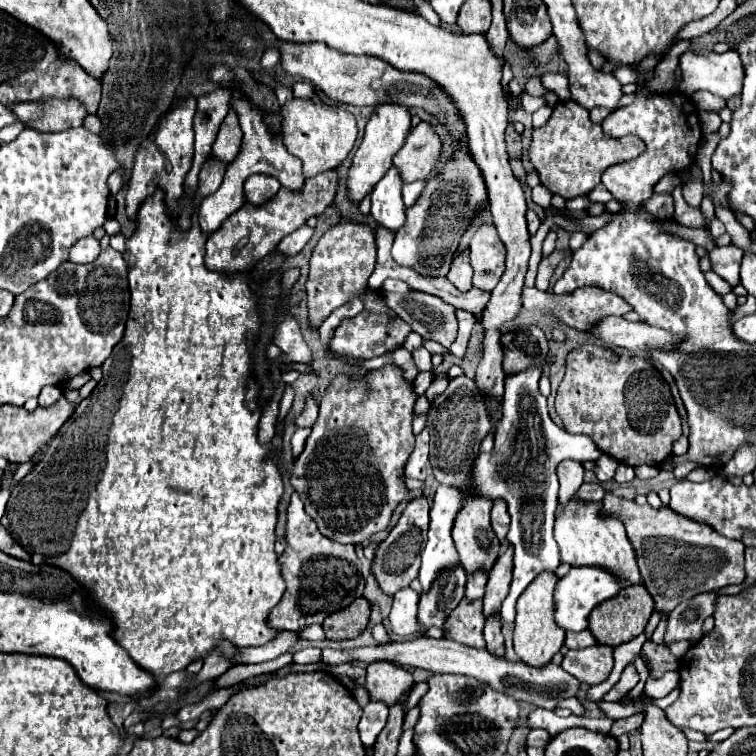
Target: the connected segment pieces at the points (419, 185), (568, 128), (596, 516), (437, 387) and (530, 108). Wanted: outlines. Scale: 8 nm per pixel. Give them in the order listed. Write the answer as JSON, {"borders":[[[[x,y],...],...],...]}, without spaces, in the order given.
{"borders":[[[[414,181],[414,183],[406,183],[406,185],[404,185],[402,197],[404,197],[406,207],[412,207],[412,205],[418,201],[420,193],[424,191],[424,187],[426,187],[426,181]]],[[[568,99],[558,101],[546,125],[534,129],[528,159],[540,175],[540,183],[550,193],[562,195],[564,199],[572,199],[576,195],[588,195],[600,183],[600,175],[606,167],[616,165],[620,161],[628,161],[636,157],[638,151],[644,151],[642,139],[632,135],[620,139],[606,137],[602,133],[602,127],[590,121],[588,111],[584,107],[578,107],[576,101]]],[[[572,495],[566,505],[558,503],[554,537],[560,547],[560,557],[564,563],[570,563],[574,567],[580,567],[580,565],[606,567],[614,575],[618,575],[624,585],[634,585],[642,581],[636,565],[636,555],[634,555],[632,543],[628,541],[626,529],[620,519],[616,519],[614,515],[602,513],[602,501],[578,501],[576,495]]],[[[443,372],[438,375],[438,377],[436,378],[436,381],[432,383],[430,388],[425,393],[430,405],[432,405],[432,403],[434,402],[434,399],[438,395],[441,395],[446,390],[448,386],[448,382],[449,381],[446,377],[446,372]]],[[[522,93],[522,105],[524,105],[524,109],[528,111],[528,113],[534,113],[536,109],[540,109],[540,107],[546,107],[548,105],[548,101],[540,95],[540,97],[528,97],[528,95],[524,95]]]]}

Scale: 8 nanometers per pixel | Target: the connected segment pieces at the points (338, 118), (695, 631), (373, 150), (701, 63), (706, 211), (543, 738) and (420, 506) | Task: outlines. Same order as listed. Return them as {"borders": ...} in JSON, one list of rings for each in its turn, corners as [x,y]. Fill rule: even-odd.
{"borders":[[[[292,99],[282,107],[282,141],[284,147],[302,161],[302,171],[306,177],[336,169],[352,151],[358,129],[352,113],[336,109],[334,105],[314,103],[308,99]]],[[[714,593],[696,595],[688,601],[682,601],[668,617],[664,645],[672,645],[676,641],[686,639],[700,639],[704,619],[714,613],[714,601],[716,601]]],[[[380,103],[374,107],[374,113],[366,125],[364,139],[362,139],[362,143],[352,159],[352,167],[348,171],[348,191],[354,201],[362,201],[362,197],[366,193],[370,193],[372,187],[384,177],[384,173],[392,165],[392,155],[396,155],[400,151],[400,147],[404,145],[404,141],[410,133],[410,125],[412,125],[410,107],[396,105],[396,103]]],[[[704,49],[686,51],[680,57],[680,69],[684,75],[680,83],[684,95],[692,95],[694,91],[704,89],[724,99],[740,95],[746,75],[742,59],[734,49],[722,55]]],[[[708,193],[705,194],[705,196],[701,202],[700,209],[703,213],[703,215],[705,216],[704,229],[707,232],[710,232],[709,231],[710,223],[716,216],[715,216],[715,207],[713,205],[712,200],[710,199],[710,196],[708,195]]],[[[532,729],[526,737],[528,747],[546,747],[548,741],[550,741],[550,733],[546,729]]],[[[418,497],[414,501],[410,501],[410,505],[404,509],[398,525],[390,531],[390,535],[386,537],[386,541],[380,543],[380,547],[376,549],[376,561],[372,563],[372,571],[380,583],[380,587],[384,589],[384,593],[394,595],[400,587],[410,585],[412,579],[416,579],[418,569],[420,569],[420,553],[426,547],[426,535],[428,535],[428,511],[430,505],[426,501],[426,497]]]]}

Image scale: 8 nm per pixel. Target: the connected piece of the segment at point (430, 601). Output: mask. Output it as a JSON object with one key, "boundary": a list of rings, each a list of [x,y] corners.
{"boundary":[[[452,567],[452,571],[444,571],[436,583],[432,583],[432,591],[420,597],[418,603],[418,623],[424,629],[442,627],[448,615],[456,609],[456,605],[464,597],[466,571],[464,567]]]}

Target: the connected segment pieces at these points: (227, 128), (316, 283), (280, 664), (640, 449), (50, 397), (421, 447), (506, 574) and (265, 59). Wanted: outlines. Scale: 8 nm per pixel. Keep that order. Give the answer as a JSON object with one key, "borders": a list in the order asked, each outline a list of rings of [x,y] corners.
{"borders":[[[[229,109],[227,116],[219,128],[217,138],[212,146],[212,154],[226,163],[232,162],[240,152],[243,133],[238,116],[233,109]]],[[[340,217],[340,221],[330,227],[316,247],[312,249],[310,257],[310,273],[306,281],[306,295],[308,295],[308,321],[312,327],[320,327],[322,321],[336,311],[338,307],[346,305],[352,297],[360,297],[364,303],[364,311],[372,313],[386,313],[392,319],[396,313],[384,303],[382,295],[368,287],[368,277],[374,271],[376,263],[376,241],[370,225],[358,223],[350,217]]],[[[285,653],[273,659],[258,664],[240,664],[230,668],[225,674],[219,677],[215,683],[215,689],[222,689],[233,686],[240,681],[246,680],[265,673],[270,673],[285,667],[293,662],[293,655]]],[[[596,345],[570,351],[566,375],[556,393],[556,413],[568,433],[588,435],[604,455],[630,467],[658,467],[672,455],[672,441],[682,435],[680,417],[664,377],[644,357],[613,355]]],[[[48,385],[48,387],[44,387],[42,389],[42,393],[40,393],[40,407],[50,407],[50,405],[54,405],[58,399],[62,397],[62,389],[60,387],[56,387],[56,385]]],[[[428,427],[420,435],[416,435],[416,447],[406,463],[406,477],[412,479],[426,479],[426,467],[428,467],[430,433]]],[[[508,545],[506,551],[496,559],[494,567],[490,569],[486,595],[482,599],[484,601],[484,615],[498,611],[502,599],[508,595],[508,587],[512,581],[512,553],[514,553],[514,547]]],[[[274,47],[267,48],[260,60],[261,69],[264,69],[267,66],[271,67],[271,65],[274,67],[279,62],[279,58],[280,53],[278,49]]]]}

